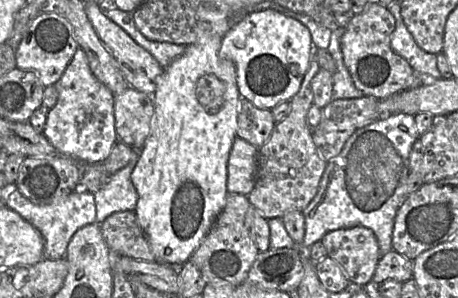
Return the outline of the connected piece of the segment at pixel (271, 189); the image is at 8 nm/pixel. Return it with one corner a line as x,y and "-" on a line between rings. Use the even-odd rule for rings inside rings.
314,57
298,92
291,98
288,116
275,125
270,138
258,148
258,167
253,190
247,195
250,204
267,220
282,218
292,210
303,211
316,196
327,162
319,155
313,133
307,124
307,113
313,105
311,80
320,69

